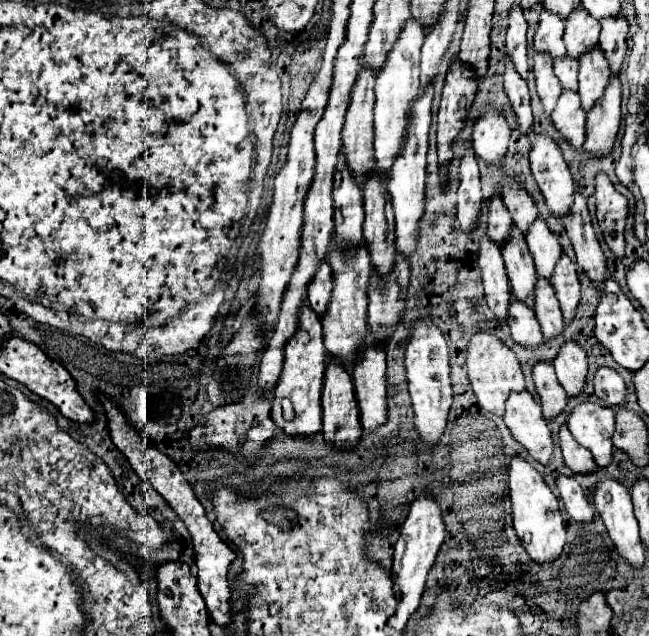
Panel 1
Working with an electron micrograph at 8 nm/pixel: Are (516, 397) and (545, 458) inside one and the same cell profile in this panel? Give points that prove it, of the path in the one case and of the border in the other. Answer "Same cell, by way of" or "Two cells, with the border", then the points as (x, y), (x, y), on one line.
Same cell, by way of (539, 454)

